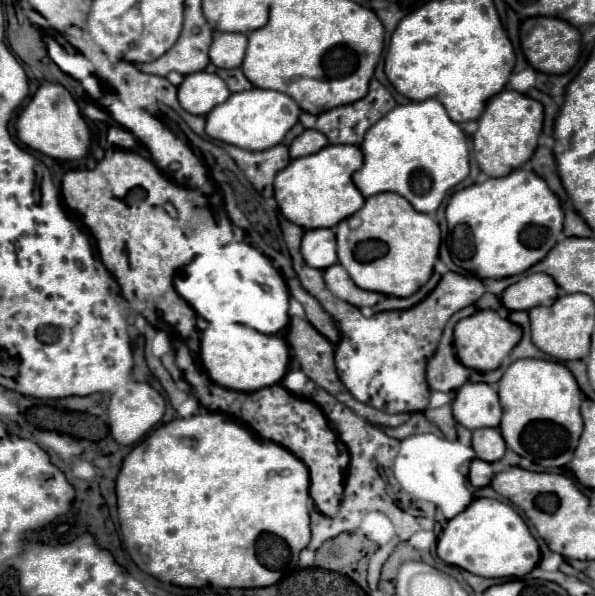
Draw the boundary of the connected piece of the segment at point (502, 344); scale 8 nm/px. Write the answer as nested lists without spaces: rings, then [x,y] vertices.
[[[492,309],[476,311],[474,315],[458,321],[456,329],[454,329],[454,345],[456,345],[456,353],[458,353],[460,363],[470,369],[476,369],[476,371],[498,369],[500,363],[514,349],[514,345],[520,341],[520,337],[522,337],[522,329],[518,325],[514,325],[512,321],[502,319]]]

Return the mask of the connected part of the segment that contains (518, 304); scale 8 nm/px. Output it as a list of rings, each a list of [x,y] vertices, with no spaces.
[[[532,273],[512,283],[500,295],[508,311],[528,311],[538,305],[552,305],[558,297],[558,285],[546,273]]]

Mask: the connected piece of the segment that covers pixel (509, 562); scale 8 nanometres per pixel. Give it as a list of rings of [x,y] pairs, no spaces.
[[[474,499],[444,527],[438,539],[438,557],[480,577],[524,577],[538,565],[540,549],[514,507],[498,499]]]

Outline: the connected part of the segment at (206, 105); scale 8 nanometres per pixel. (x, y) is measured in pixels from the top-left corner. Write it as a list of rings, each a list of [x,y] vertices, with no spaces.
[[[198,71],[186,75],[178,87],[180,105],[192,115],[208,115],[216,105],[230,97],[226,83],[216,73]]]

